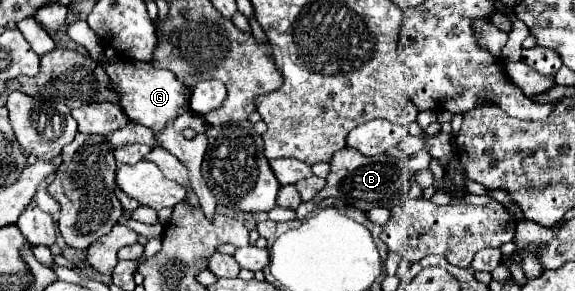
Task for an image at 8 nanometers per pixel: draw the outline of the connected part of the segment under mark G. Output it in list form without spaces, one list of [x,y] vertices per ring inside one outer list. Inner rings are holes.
[[[119,60],[117,64],[111,66],[103,64],[103,68],[111,76],[115,90],[119,90],[121,94],[121,106],[127,112],[127,118],[131,118],[131,122],[151,128],[155,134],[161,132],[167,122],[189,110],[187,102],[191,98],[191,90],[183,82],[179,82],[179,78],[175,78],[171,70],[161,70],[151,66],[149,62],[133,62],[133,60],[129,62]]]

